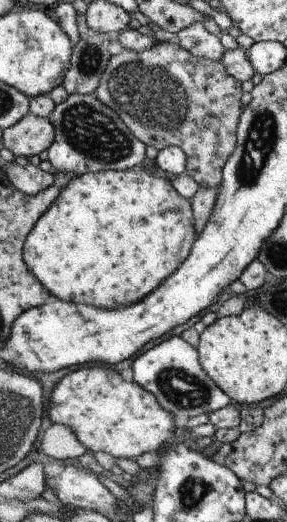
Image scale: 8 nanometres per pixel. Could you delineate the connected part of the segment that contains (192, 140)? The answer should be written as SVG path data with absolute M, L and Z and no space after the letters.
M172 41L170 43L158 43L157 46L150 47L148 50L142 52L136 52L130 49L124 49L118 55L112 55L110 57L109 63L101 76L98 88L95 90L94 94L114 112L121 116L121 119L125 121L129 129L137 136L141 141L145 141L147 145L154 146L158 150L164 147L169 147L170 145L176 145L182 148L187 156L187 174L192 176L201 187L208 187L209 189L218 188L220 186L222 179L224 178L224 168L225 164L235 151L237 146L237 127L240 126L240 118L244 106L240 101L240 97L243 94L241 82L237 81L233 76L225 71L225 66L221 61L208 60L202 57L195 57L193 53L188 52L185 48L182 48L177 42Z

